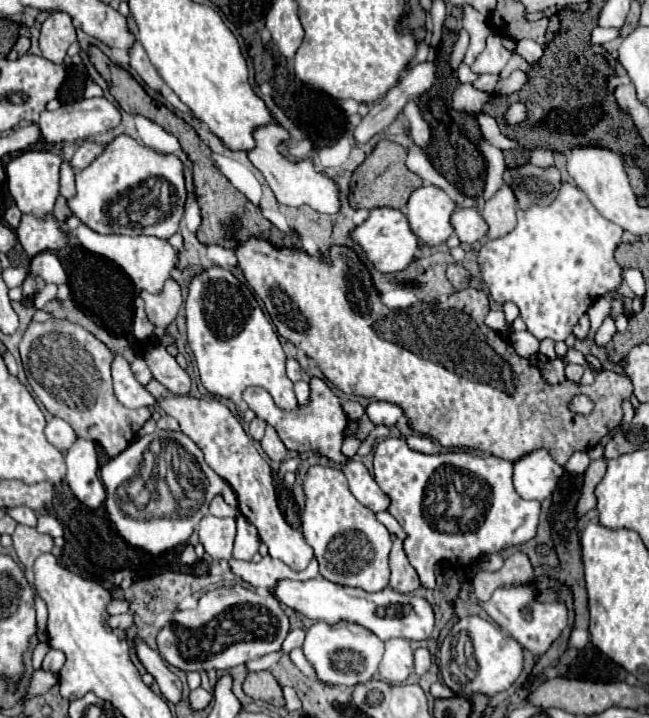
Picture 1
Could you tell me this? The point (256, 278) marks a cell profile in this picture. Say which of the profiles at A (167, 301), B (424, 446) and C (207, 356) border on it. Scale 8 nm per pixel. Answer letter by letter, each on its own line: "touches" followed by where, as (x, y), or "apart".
A: apart
B: touches (431, 437)
C: touches (253, 292)

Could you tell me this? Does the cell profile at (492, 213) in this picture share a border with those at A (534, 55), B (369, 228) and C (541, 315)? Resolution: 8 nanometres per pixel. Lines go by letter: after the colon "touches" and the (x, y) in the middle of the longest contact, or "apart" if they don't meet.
A: apart
B: apart
C: touches (508, 231)

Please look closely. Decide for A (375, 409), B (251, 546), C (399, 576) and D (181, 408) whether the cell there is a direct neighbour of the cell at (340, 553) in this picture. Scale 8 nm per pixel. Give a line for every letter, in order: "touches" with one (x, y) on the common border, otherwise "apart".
A: apart
B: apart
C: touches (388, 564)
D: touches (307, 542)

